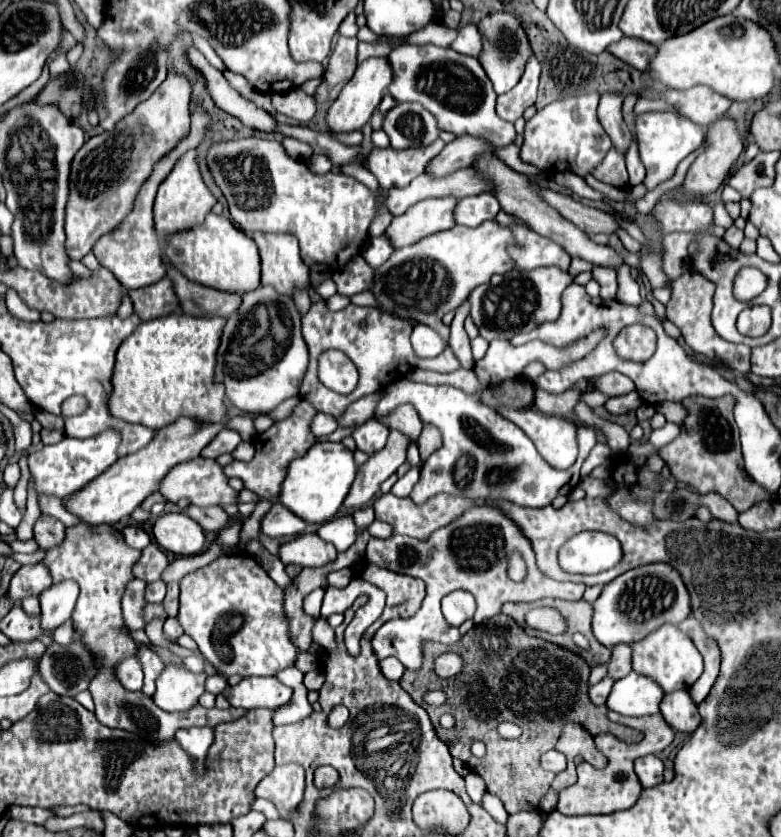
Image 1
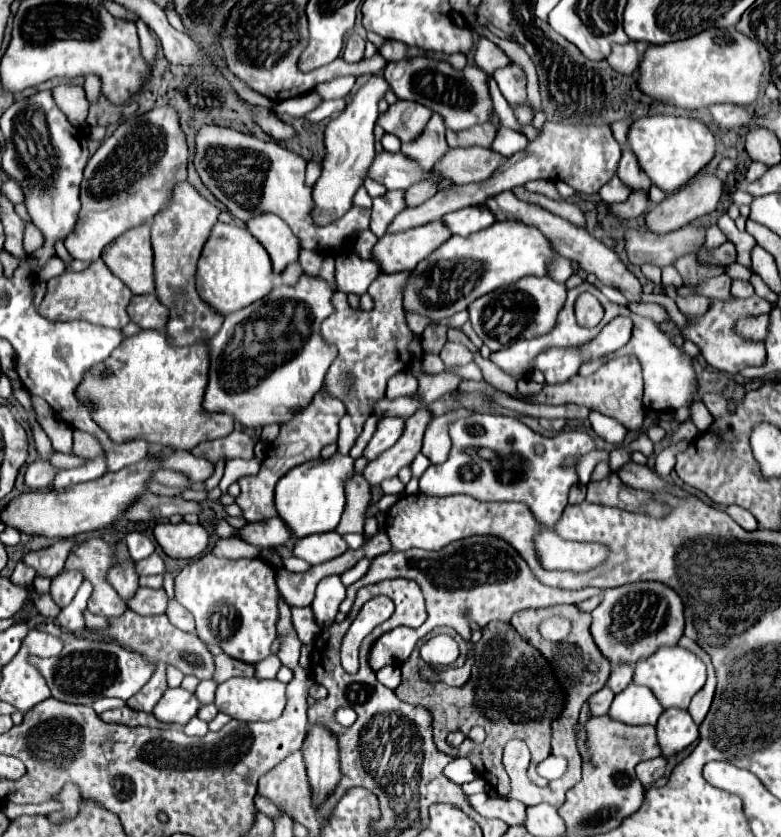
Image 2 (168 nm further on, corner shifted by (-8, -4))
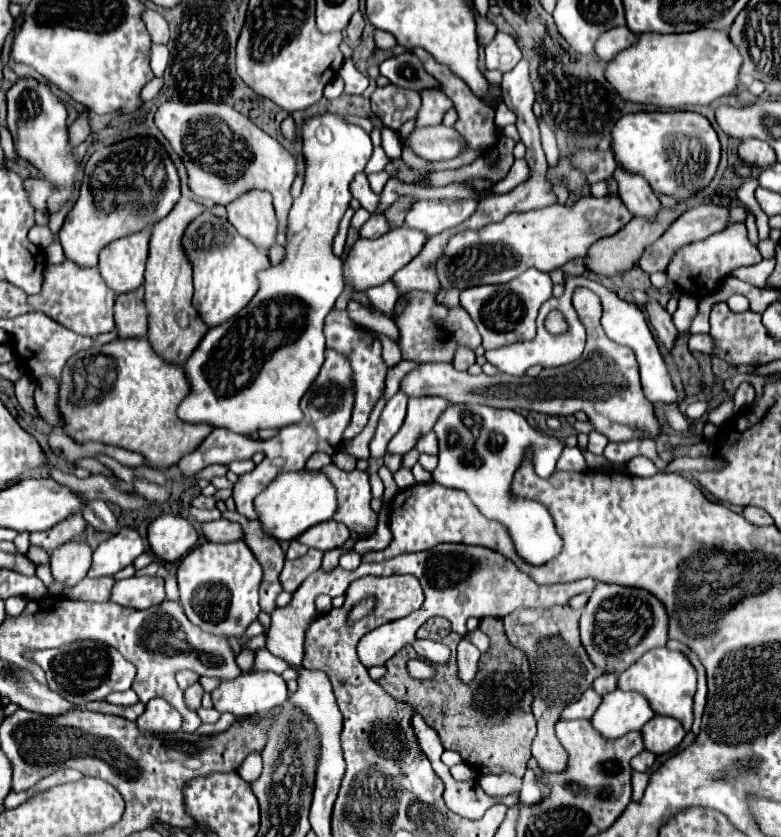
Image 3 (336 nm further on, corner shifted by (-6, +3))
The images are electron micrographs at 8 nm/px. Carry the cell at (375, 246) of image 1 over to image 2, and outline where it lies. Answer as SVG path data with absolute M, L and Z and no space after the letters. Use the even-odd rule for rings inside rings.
M341 253L335 257L335 283L337 291L363 295L373 279L377 279L379 267L373 261L359 259L353 253Z

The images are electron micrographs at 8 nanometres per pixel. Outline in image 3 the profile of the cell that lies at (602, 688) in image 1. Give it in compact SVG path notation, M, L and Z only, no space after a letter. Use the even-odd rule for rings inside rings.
M589 688L589 690L583 692L583 696L581 696L577 702L569 704L569 706L563 710L561 718L563 718L563 720L591 718L591 716L595 714L595 710L599 708L599 702L601 702L601 700L603 700L603 696L597 694L593 688Z

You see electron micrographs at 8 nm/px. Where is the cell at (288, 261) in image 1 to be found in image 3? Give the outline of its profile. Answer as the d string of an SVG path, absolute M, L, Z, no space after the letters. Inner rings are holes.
M247 192L247 196L227 204L227 214L235 230L257 248L267 252L275 244L277 218L269 192Z

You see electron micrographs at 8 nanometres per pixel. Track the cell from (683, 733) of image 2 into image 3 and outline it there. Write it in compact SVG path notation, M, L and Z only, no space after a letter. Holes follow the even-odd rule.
M657 714L641 728L641 734L645 740L645 750L653 754L667 754L681 744L687 730L683 724L679 724L677 718Z

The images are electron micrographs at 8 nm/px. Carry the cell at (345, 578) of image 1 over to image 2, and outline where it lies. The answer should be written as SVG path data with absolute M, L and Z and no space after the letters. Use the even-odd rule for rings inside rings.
M327 575L317 585L317 597L313 601L313 613L317 619L317 625L325 629L325 625L331 625L335 621L335 615L339 611L339 603L345 599L345 585L337 575Z

